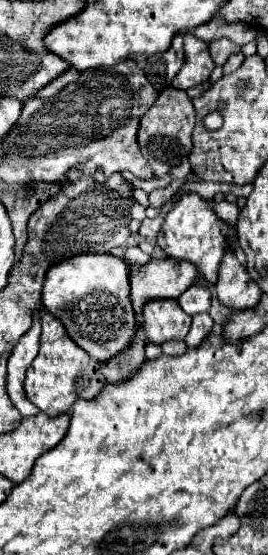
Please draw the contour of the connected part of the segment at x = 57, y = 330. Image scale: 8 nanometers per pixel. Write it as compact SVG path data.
M42 311L42 335L40 335L40 351L32 365L28 367L24 389L26 397L40 407L50 417L56 417L60 413L68 413L74 401L78 399L92 399L100 393L104 387L102 379L102 363L90 359L86 351L82 351L68 335L66 329L62 327L60 319L50 315L48 311Z

